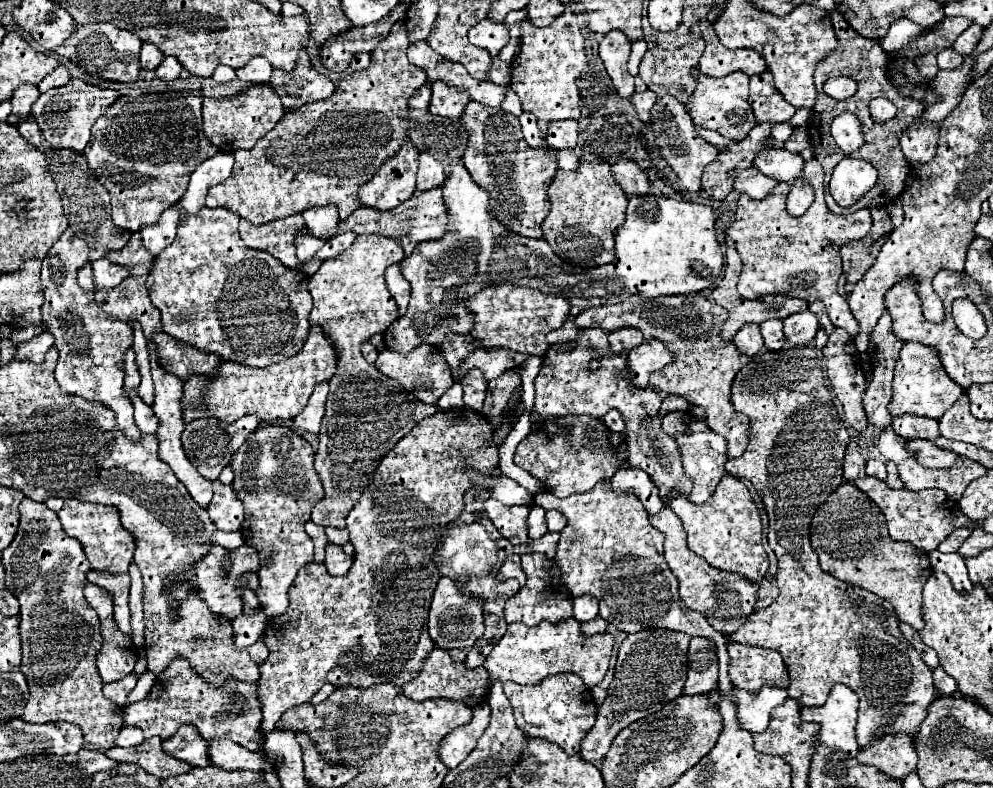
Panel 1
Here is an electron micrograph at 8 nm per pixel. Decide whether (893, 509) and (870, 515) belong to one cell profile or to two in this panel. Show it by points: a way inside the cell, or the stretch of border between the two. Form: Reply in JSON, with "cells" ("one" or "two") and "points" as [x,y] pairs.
{"cells":"two","points":[[853,483],[858,490],[865,492],[868,498],[871,498],[883,512],[892,540],[910,542],[919,550],[928,553]]}

